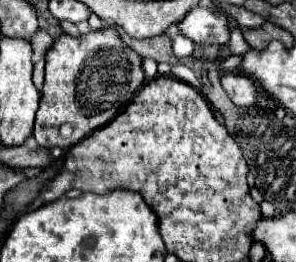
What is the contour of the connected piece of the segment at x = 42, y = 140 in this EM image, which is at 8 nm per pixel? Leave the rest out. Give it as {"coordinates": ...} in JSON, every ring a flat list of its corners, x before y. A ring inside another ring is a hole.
{"coordinates":[[111,26,99,32,83,34,81,38,63,34,45,54,45,60,45,84,33,130,37,144,43,148,69,148,81,142,93,130,109,124,127,108,145,82,141,56,125,46,117,30],[67,122,73,126,73,134,63,138,59,130]]}

